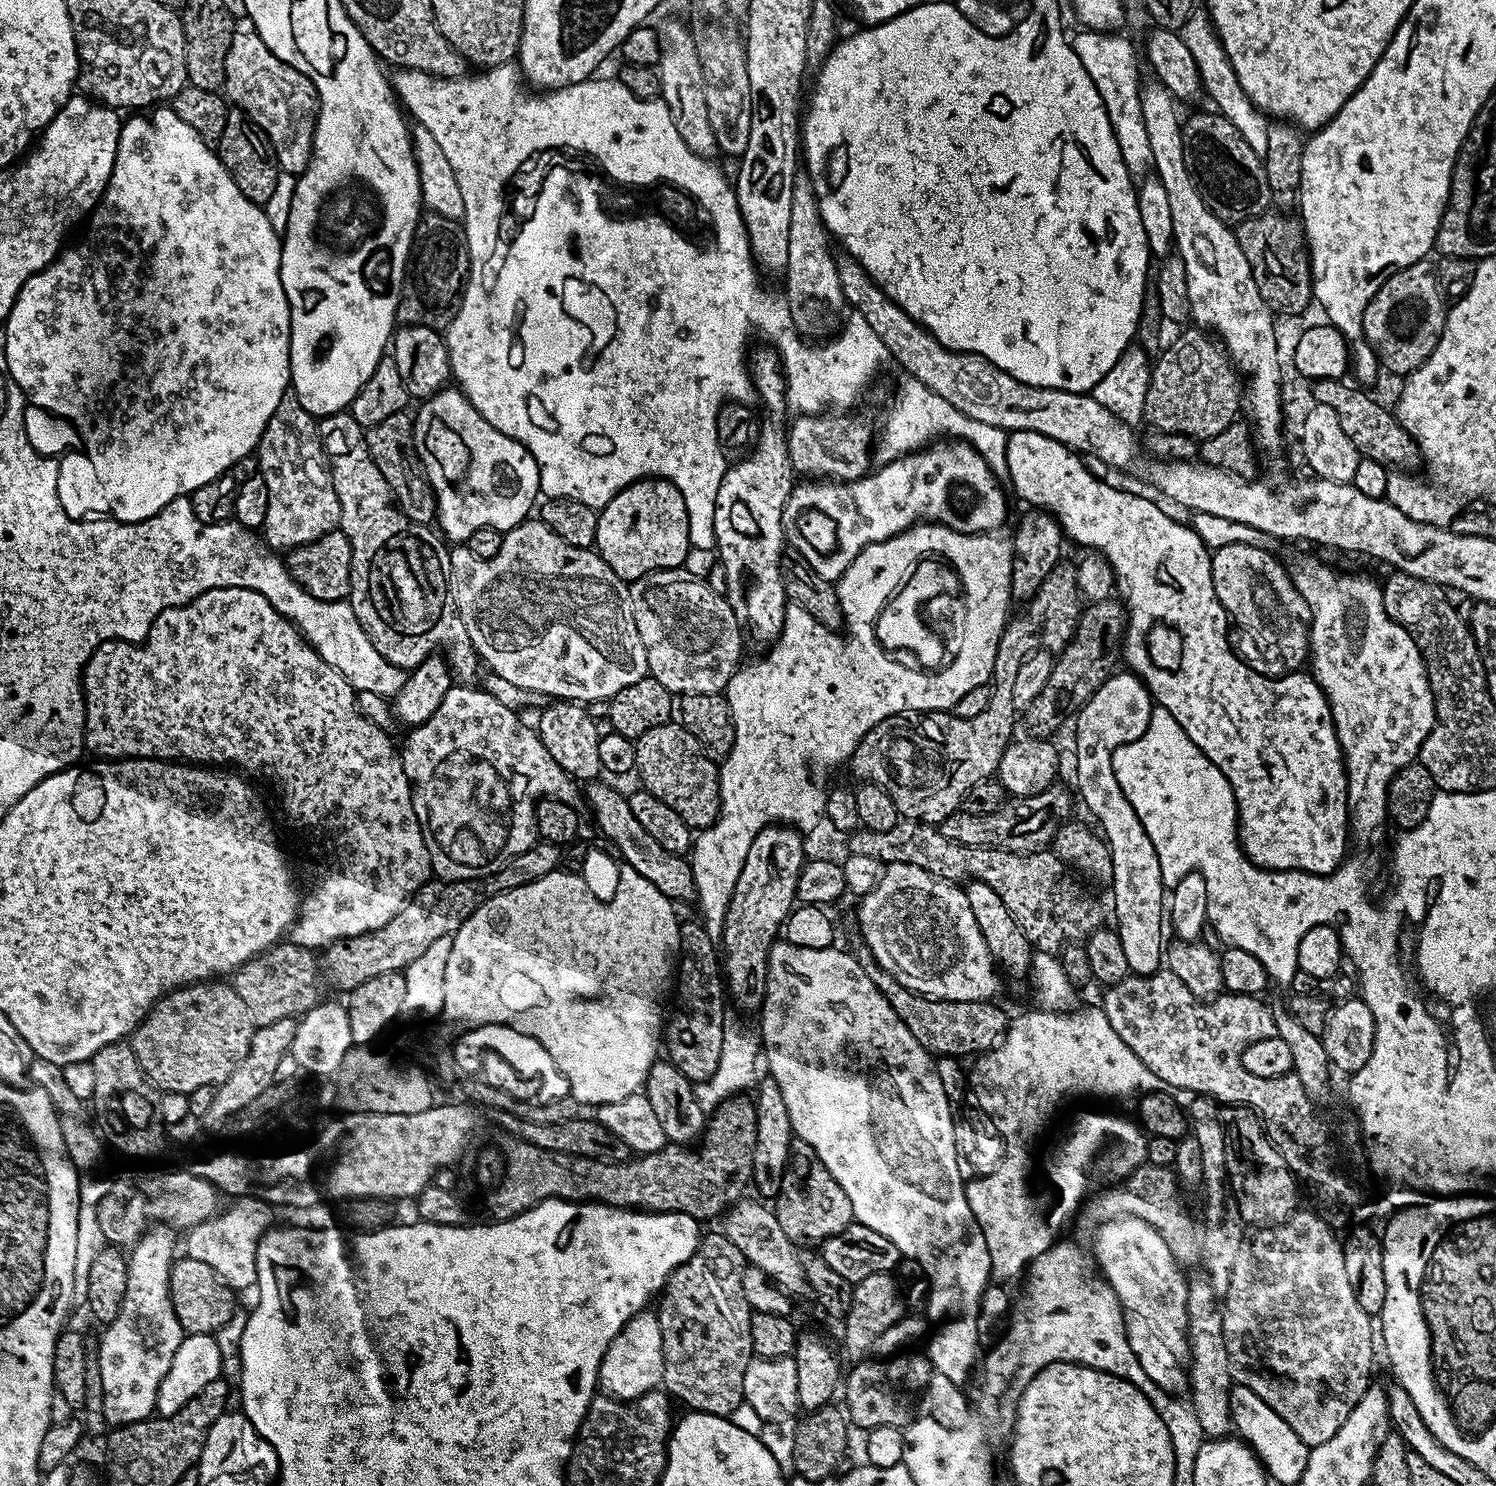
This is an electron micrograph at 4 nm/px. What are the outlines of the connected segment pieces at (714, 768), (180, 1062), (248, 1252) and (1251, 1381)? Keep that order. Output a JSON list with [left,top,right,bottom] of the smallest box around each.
[[635,722,720,828],[130,978,254,1094],[187,1198,273,1290],[1222,1210,1374,1449]]

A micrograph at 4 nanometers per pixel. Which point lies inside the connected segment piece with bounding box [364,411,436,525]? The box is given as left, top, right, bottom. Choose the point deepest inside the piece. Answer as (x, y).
(391, 443)

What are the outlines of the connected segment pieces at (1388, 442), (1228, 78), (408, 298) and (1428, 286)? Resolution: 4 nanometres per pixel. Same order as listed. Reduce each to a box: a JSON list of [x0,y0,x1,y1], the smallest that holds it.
[[1311,378,1422,470],[1179,10,1269,158],[396,211,469,329],[1364,258,1446,372]]

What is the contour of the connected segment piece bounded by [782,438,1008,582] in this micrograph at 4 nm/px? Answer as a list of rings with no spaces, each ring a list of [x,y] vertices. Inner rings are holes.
[[[941,438],[919,452],[899,456],[896,460],[881,463],[879,467],[877,472],[872,470],[859,478],[848,478],[843,482],[832,478],[808,478],[800,482],[804,484],[797,483],[788,495],[782,514],[785,541],[791,551],[793,548],[796,551],[793,553],[805,560],[822,578],[833,582],[839,580],[866,545],[889,540],[891,536],[897,536],[921,522],[941,524],[952,532],[992,534],[1000,530],[1008,516],[1008,500],[992,473],[995,472],[993,465],[963,439]]]

